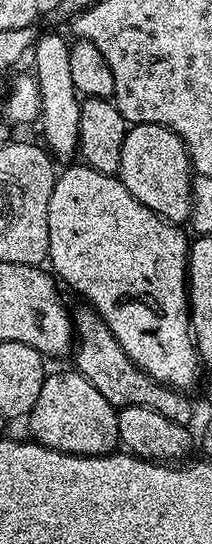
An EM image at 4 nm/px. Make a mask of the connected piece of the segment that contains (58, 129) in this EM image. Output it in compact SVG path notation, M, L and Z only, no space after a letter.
M48 32L37 39L31 53L30 61L36 69L34 75L40 91L40 119L38 129L44 135L43 143L47 151L57 161L68 160L77 155L80 147L78 138L78 118L80 117L81 97L74 82L70 79L70 44L56 32Z

